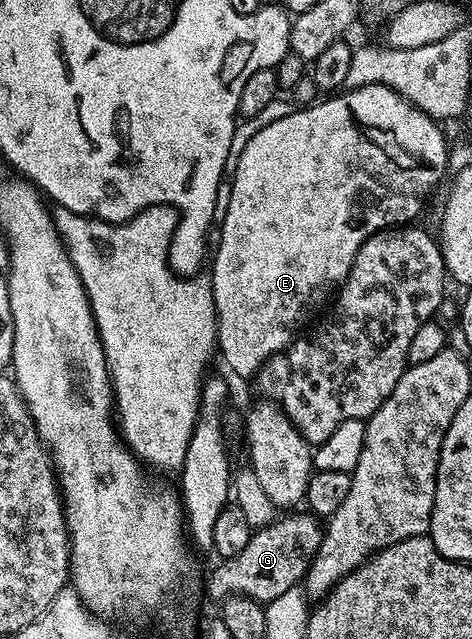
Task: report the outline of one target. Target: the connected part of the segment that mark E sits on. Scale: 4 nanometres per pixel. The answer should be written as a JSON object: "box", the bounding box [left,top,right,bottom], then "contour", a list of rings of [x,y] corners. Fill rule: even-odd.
{"box":[211,85,451,380],"contour":[[[367,85],[366,87],[354,87],[352,89],[342,90],[340,93],[334,94],[332,97],[322,98],[320,101],[313,103],[312,106],[294,109],[287,117],[279,117],[279,121],[271,121],[271,125],[267,125],[267,129],[261,130],[260,133],[252,133],[246,138],[244,145],[239,148],[239,154],[236,156],[235,162],[231,167],[231,182],[230,182],[230,200],[223,208],[223,214],[219,219],[219,227],[221,223],[221,244],[216,244],[215,250],[211,255],[211,267],[213,263],[213,275],[211,274],[211,282],[213,285],[213,296],[215,297],[215,309],[217,310],[217,345],[219,355],[225,358],[225,363],[238,375],[241,379],[252,380],[263,364],[272,357],[272,355],[282,354],[288,348],[289,344],[294,342],[297,330],[316,313],[321,307],[321,290],[324,287],[336,288],[338,285],[345,282],[349,275],[351,265],[355,261],[355,253],[359,253],[359,249],[363,245],[363,241],[370,239],[377,231],[384,231],[387,227],[396,227],[398,225],[409,225],[414,222],[413,219],[421,211],[421,206],[425,203],[425,198],[436,189],[441,183],[441,178],[445,175],[445,170],[448,172],[451,167],[451,147],[450,144],[445,144],[445,135],[441,132],[442,124],[436,119],[432,119],[427,113],[423,113],[415,105],[411,105],[403,97],[399,97],[399,93],[395,93],[391,89],[387,89],[383,85]]]}

